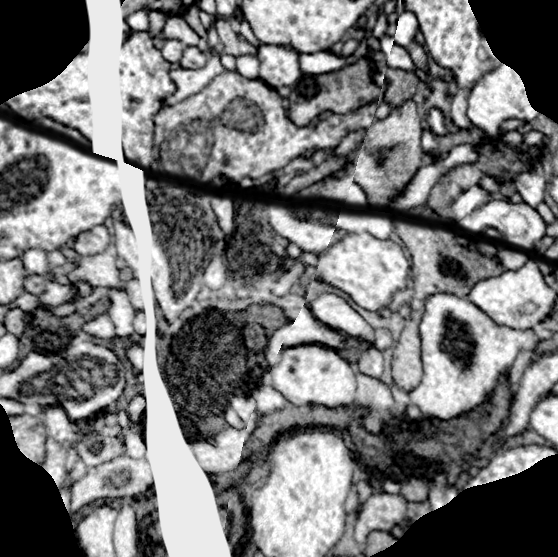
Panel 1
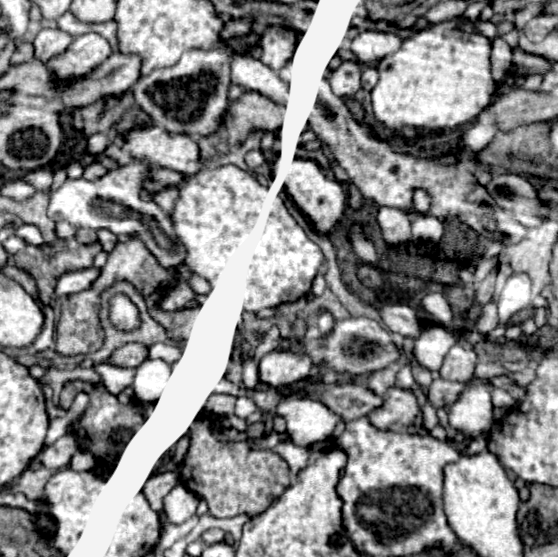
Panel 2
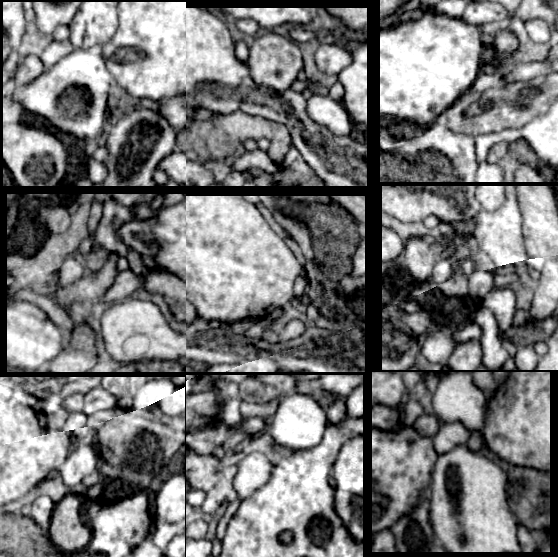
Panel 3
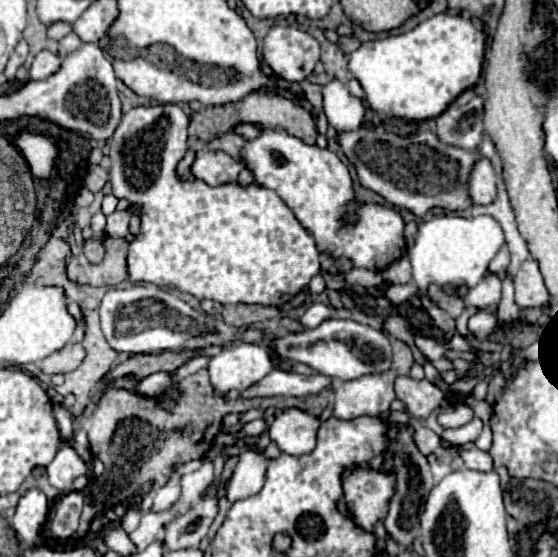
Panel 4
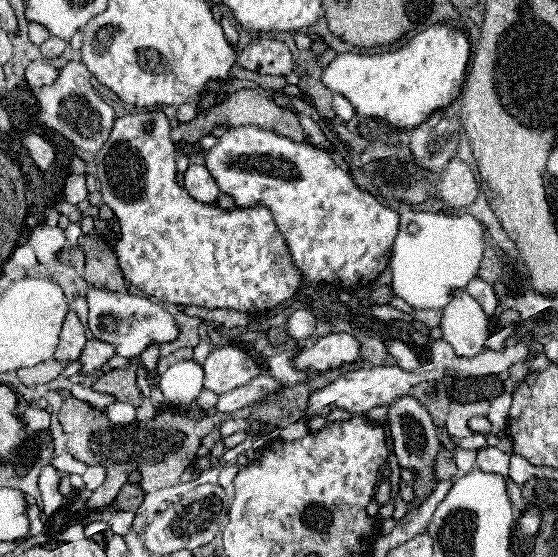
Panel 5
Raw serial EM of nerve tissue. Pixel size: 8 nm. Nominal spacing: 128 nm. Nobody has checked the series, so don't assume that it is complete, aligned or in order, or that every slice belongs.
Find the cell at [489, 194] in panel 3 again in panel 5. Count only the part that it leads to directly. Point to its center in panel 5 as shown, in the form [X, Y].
[457, 187]

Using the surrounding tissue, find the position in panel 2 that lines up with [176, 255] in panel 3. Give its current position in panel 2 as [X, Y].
[169, 237]

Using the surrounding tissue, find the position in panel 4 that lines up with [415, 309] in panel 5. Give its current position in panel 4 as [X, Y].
[428, 302]

